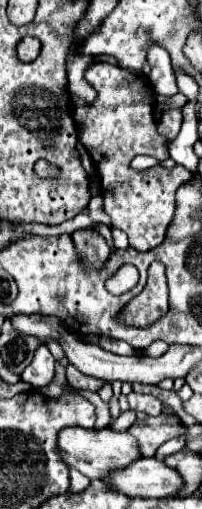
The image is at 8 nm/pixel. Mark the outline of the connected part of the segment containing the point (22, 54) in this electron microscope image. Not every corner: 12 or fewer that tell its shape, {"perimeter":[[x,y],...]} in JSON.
{"perimeter":[[23,38],[17,56],[33,62],[39,56],[41,43],[37,38]]}

